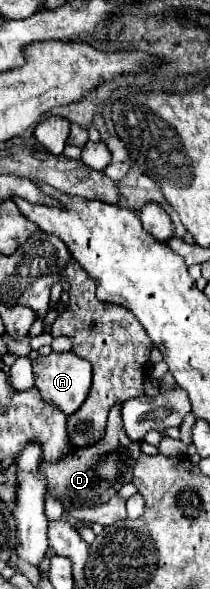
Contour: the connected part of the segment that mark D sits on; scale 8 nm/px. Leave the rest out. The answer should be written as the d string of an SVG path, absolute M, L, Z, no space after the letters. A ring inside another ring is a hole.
M116 404L110 410L106 436L86 448L78 448L74 454L64 456L56 464L42 464L42 474L48 478L46 494L54 496L62 502L64 510L72 508L92 508L98 504L108 502L124 484L132 480L132 468L136 464L136 458L140 456L140 446L130 442L130 438L122 430L122 418L120 418L120 404ZM100 464L100 468L98 468Z

